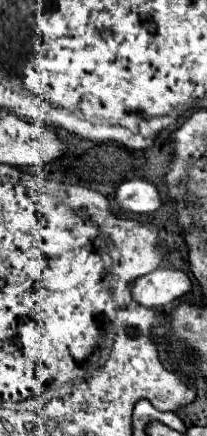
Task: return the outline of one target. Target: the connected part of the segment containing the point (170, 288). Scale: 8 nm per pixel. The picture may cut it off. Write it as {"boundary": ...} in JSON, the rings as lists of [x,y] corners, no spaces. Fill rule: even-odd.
{"boundary":[[[158,268],[150,274],[132,280],[128,288],[136,302],[148,308],[156,308],[190,292],[190,278],[180,270]]]}

